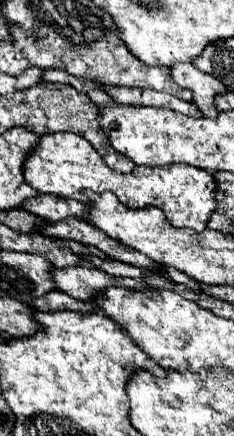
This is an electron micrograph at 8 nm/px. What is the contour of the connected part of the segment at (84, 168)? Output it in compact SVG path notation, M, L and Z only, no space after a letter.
M53 132L39 136L37 146L29 152L25 160L25 182L31 184L37 192L57 194L73 198L79 202L89 202L87 190L93 192L113 192L127 208L147 208L157 206L165 212L167 220L177 228L191 228L195 232L205 230L209 216L215 210L215 180L209 172L199 170L189 164L177 166L137 166L129 174L115 172L105 166L101 156L93 150L85 138L71 132Z

